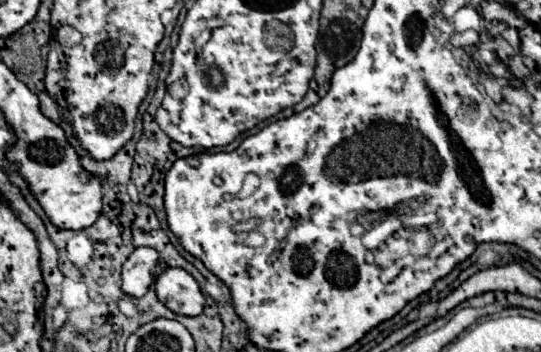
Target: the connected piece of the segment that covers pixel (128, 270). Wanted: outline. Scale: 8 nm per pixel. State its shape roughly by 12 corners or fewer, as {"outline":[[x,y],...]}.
{"outline":[[136,248],[122,266],[122,292],[140,298],[152,284],[154,248]]}

